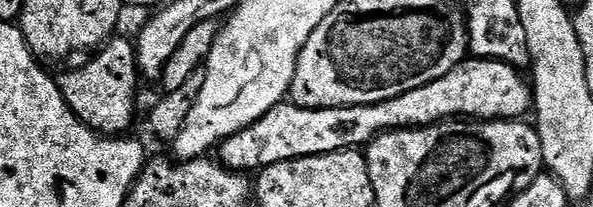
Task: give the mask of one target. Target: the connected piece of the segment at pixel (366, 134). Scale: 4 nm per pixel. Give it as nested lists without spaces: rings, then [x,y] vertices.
[[[464,58],[457,66],[453,66],[453,70],[449,70],[449,74],[445,74],[425,86],[417,86],[417,90],[397,94],[397,98],[389,98],[385,102],[354,104],[344,108],[302,108],[296,104],[284,102],[273,106],[273,110],[269,110],[260,120],[253,122],[247,129],[233,134],[219,144],[217,156],[222,164],[233,172],[255,174],[277,162],[296,160],[306,156],[320,156],[330,152],[359,150],[377,139],[383,132],[427,128],[431,124],[442,124],[456,118],[466,118],[471,122],[476,120],[518,120],[526,117],[526,112],[530,113],[533,108],[533,88],[528,77],[526,75],[523,77],[523,75],[524,73],[520,69],[500,60]]]

